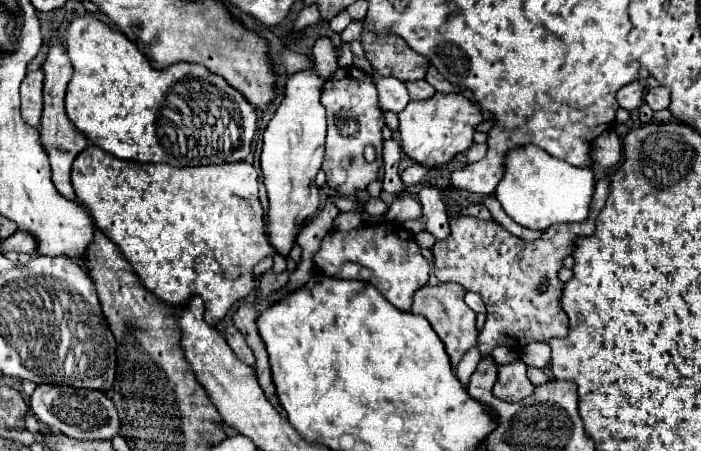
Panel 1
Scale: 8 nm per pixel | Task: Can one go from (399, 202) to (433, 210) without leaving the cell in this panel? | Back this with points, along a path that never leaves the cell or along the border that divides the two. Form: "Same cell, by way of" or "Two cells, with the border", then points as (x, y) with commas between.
Two cells, with the border (404, 224), (409, 220), (420, 222), (423, 219), (422, 204), (419, 201)

